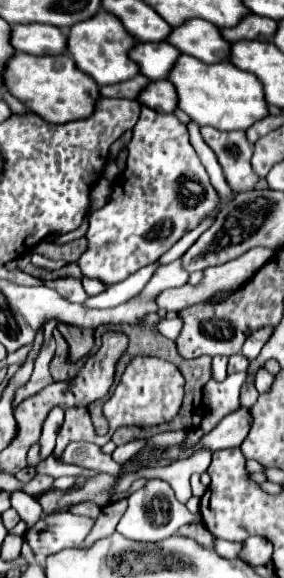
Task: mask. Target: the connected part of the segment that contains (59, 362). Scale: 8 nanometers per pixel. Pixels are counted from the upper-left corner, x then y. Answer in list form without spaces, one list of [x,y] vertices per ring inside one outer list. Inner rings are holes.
[[[54,328],[54,340],[56,340],[56,354],[54,354],[52,362],[50,362],[50,372],[52,372],[54,380],[66,380],[66,382],[70,382],[70,380],[74,380],[74,378],[78,376],[78,372],[80,372],[84,361],[94,354],[89,353],[88,356],[76,362],[76,364],[68,364],[68,362],[66,362],[68,344],[64,342],[62,334],[58,332],[58,328]]]

